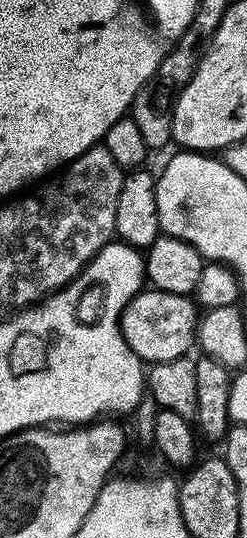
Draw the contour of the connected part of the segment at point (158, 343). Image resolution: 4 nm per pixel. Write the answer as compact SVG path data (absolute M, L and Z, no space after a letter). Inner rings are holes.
M144 289L127 303L119 316L119 327L129 349L133 349L144 364L154 365L186 356L191 351L190 347L196 346L200 318L201 311L194 298Z

